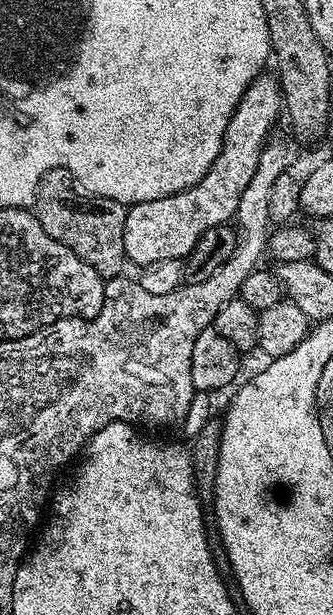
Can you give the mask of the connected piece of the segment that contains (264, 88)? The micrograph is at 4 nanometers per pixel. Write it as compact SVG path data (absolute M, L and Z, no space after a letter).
M263 73L256 76L248 85L244 97L240 97L240 105L236 105L236 109L228 121L228 129L220 153L216 157L212 169L208 169L208 173L204 173L202 180L180 193L160 197L156 201L135 203L127 210L124 221L124 253L131 264L138 263L137 266L143 268L156 261L185 260L186 254L194 248L196 241L200 241L200 237L208 228L229 224L237 216L240 197L244 194L244 189L248 189L248 181L252 181L252 173L256 173L262 144L271 135L272 128L275 126L273 123L277 121L278 114L281 116L284 111L282 88L278 86L277 78L273 74L269 74Z

